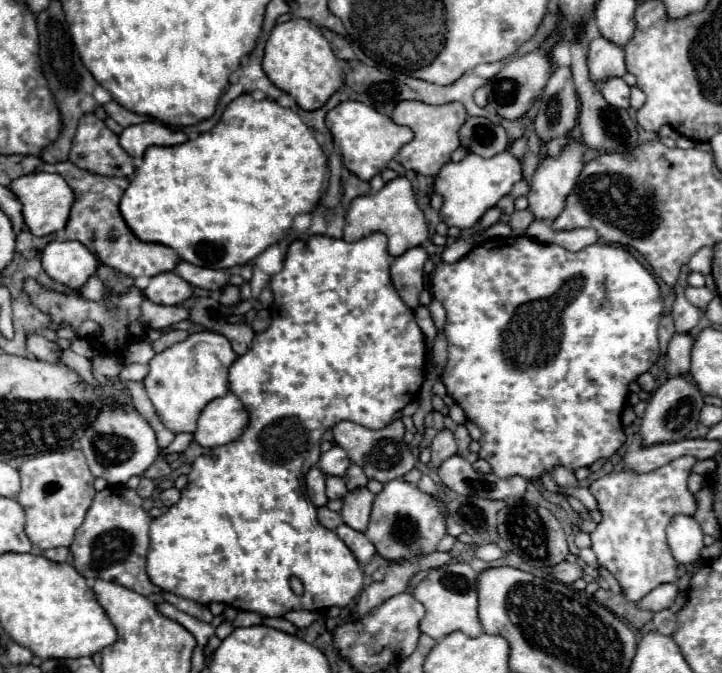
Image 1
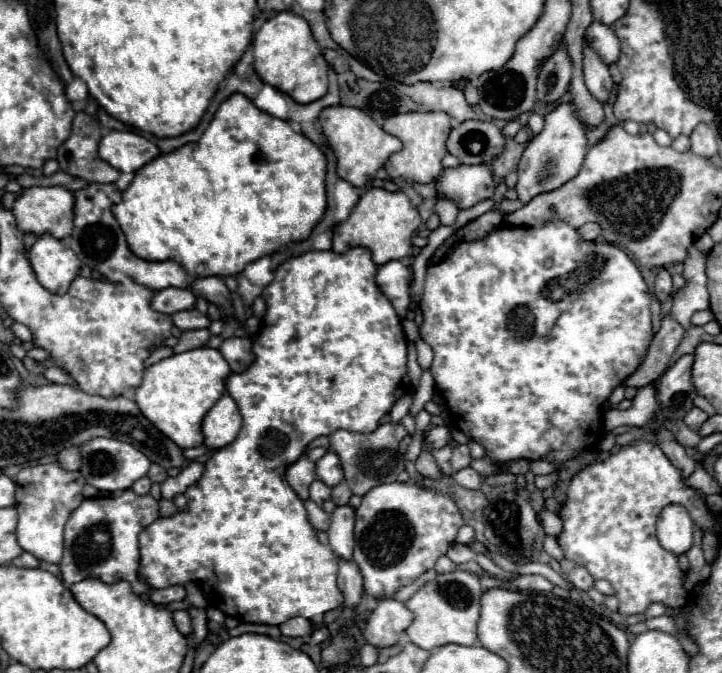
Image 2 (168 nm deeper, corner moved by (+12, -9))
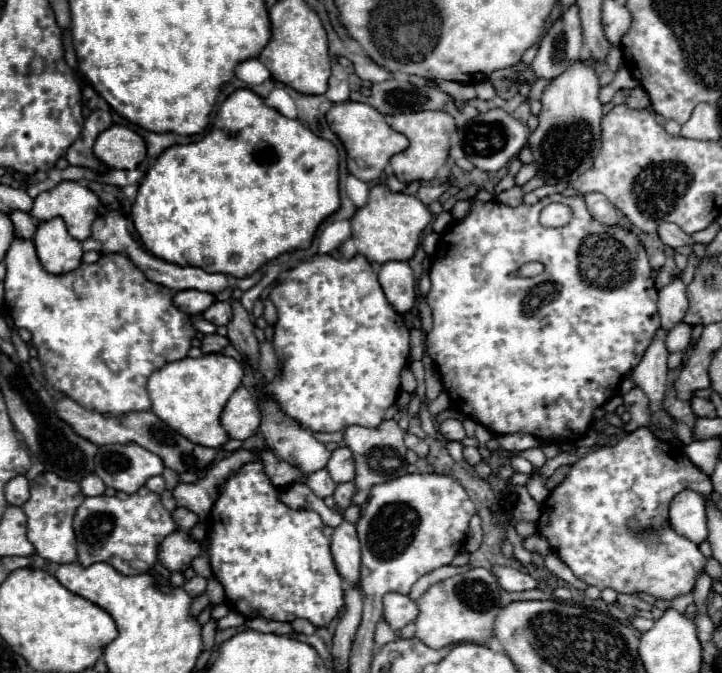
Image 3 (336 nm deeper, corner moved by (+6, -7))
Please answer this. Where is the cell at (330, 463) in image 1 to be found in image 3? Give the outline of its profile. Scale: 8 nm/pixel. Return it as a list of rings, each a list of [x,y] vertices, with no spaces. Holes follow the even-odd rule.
[[[336,448],[328,460],[326,470],[330,472],[332,480],[336,484],[350,482],[354,478],[354,462],[352,462],[352,452],[348,448]]]

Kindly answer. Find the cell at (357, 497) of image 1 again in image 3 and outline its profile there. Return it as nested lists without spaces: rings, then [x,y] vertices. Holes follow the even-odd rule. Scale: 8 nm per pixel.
[[[342,520],[338,528],[334,528],[332,534],[332,556],[336,562],[336,568],[348,584],[358,586],[360,578],[360,542],[356,536],[356,526],[348,520]]]

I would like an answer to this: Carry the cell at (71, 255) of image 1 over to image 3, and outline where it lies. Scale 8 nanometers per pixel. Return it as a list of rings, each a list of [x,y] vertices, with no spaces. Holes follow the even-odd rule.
[[[62,218],[42,222],[36,230],[34,246],[44,270],[54,276],[68,274],[82,264],[84,248],[78,240],[70,238]]]

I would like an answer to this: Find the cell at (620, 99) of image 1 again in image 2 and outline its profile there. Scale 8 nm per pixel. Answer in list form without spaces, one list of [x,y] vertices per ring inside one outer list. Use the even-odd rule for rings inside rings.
[[[584,38],[584,80],[588,90],[600,100],[608,102],[610,98],[610,88],[612,88],[612,78],[608,72],[608,66],[600,60],[600,56],[590,48],[588,40]]]

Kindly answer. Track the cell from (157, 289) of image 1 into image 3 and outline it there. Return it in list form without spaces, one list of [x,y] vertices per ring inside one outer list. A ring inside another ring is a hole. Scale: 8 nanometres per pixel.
[[[180,290],[174,294],[174,306],[178,306],[178,310],[190,316],[202,314],[214,300],[216,298],[212,294],[206,294],[200,290]]]

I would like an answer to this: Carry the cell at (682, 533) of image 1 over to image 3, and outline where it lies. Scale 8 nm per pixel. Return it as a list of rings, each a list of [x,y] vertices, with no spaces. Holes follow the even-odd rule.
[[[682,490],[678,496],[674,496],[670,504],[670,526],[676,534],[688,538],[694,544],[700,544],[706,540],[706,512],[704,512],[704,498],[692,490]]]

